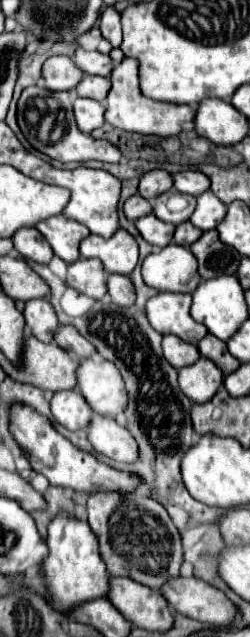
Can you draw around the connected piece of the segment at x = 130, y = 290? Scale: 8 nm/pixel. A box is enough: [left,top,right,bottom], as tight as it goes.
[108,273,136,307]

